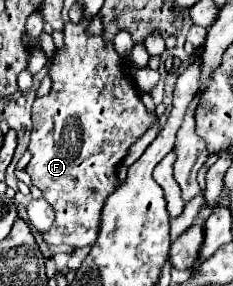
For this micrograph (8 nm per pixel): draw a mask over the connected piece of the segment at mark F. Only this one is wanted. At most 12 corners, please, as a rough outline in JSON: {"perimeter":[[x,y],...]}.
{"perimeter":[[67,22],[25,172],[43,240],[91,246],[157,122],[113,44]]}

